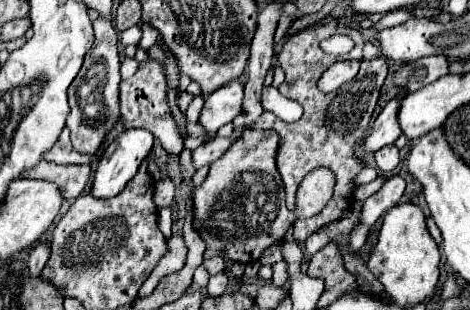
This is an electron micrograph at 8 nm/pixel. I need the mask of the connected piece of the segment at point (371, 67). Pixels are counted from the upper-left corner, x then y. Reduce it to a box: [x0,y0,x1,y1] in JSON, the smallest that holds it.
[252,27,388,247]

